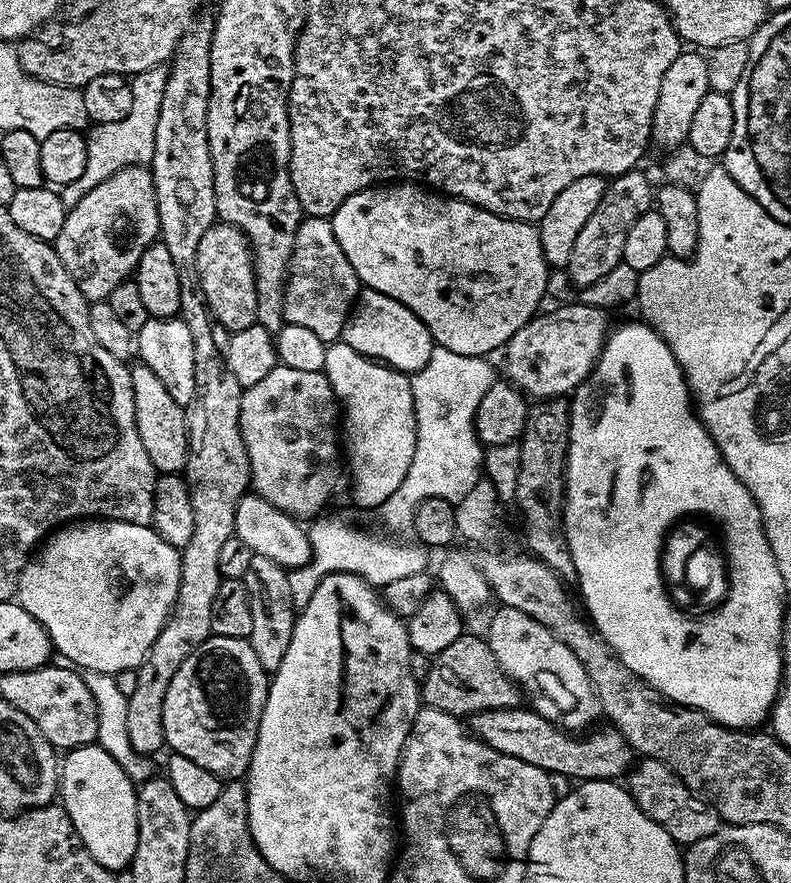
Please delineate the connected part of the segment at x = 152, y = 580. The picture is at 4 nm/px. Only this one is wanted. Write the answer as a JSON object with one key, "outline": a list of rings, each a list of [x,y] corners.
{"outline":[[[88,518],[83,522],[69,522],[56,529],[43,541],[42,547],[29,560],[18,578],[15,599],[34,618],[38,618],[40,625],[52,640],[52,647],[57,653],[65,656],[69,665],[75,666],[84,672],[107,672],[115,674],[122,670],[139,668],[144,656],[154,646],[154,638],[162,630],[172,611],[172,603],[176,600],[178,586],[180,585],[180,552],[170,547],[167,542],[157,534],[156,529],[146,524],[131,524],[121,520],[105,520],[103,518]]]}

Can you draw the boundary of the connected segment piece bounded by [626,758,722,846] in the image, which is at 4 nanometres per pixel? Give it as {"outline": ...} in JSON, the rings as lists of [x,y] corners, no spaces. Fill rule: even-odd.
{"outline":[[[647,758],[637,759],[627,773],[626,787],[628,793],[634,798],[634,802],[642,810],[642,814],[646,814],[646,818],[658,822],[658,826],[662,826],[662,830],[666,830],[666,834],[670,834],[670,838],[674,838],[681,846],[698,842],[702,838],[714,834],[716,829],[721,827],[722,821],[717,812],[702,797],[694,795],[662,762]]]}

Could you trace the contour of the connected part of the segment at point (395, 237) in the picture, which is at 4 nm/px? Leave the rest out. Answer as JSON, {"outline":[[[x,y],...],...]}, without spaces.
{"outline":[[[388,182],[383,186],[373,186],[346,198],[342,206],[330,218],[334,238],[338,238],[338,246],[342,246],[342,254],[354,266],[356,277],[360,279],[361,285],[373,288],[382,294],[394,297],[402,302],[416,317],[421,320],[430,330],[433,341],[439,347],[446,350],[454,350],[454,354],[470,354],[471,356],[487,357],[488,352],[495,348],[503,349],[508,339],[522,326],[526,326],[533,316],[537,315],[540,299],[548,288],[548,275],[550,269],[544,261],[544,251],[540,241],[540,233],[531,224],[523,224],[521,220],[508,220],[505,216],[499,216],[493,212],[487,212],[476,204],[458,199],[457,196],[446,196],[435,190],[429,190],[415,182]]]}

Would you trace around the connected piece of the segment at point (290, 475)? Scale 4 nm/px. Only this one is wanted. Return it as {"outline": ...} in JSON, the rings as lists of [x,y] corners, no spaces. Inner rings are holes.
{"outline":[[[277,363],[276,368],[270,370],[270,374],[266,374],[266,378],[262,378],[262,382],[254,382],[254,386],[244,389],[240,403],[240,433],[242,442],[246,442],[246,454],[250,458],[251,487],[254,489],[255,495],[266,498],[268,502],[278,506],[283,512],[290,513],[291,516],[297,518],[319,517],[323,513],[320,511],[331,502],[332,495],[335,494],[336,487],[340,484],[340,468],[342,472],[342,436],[338,431],[338,398],[334,394],[327,376],[323,372],[314,370],[290,370],[290,366]]]}

